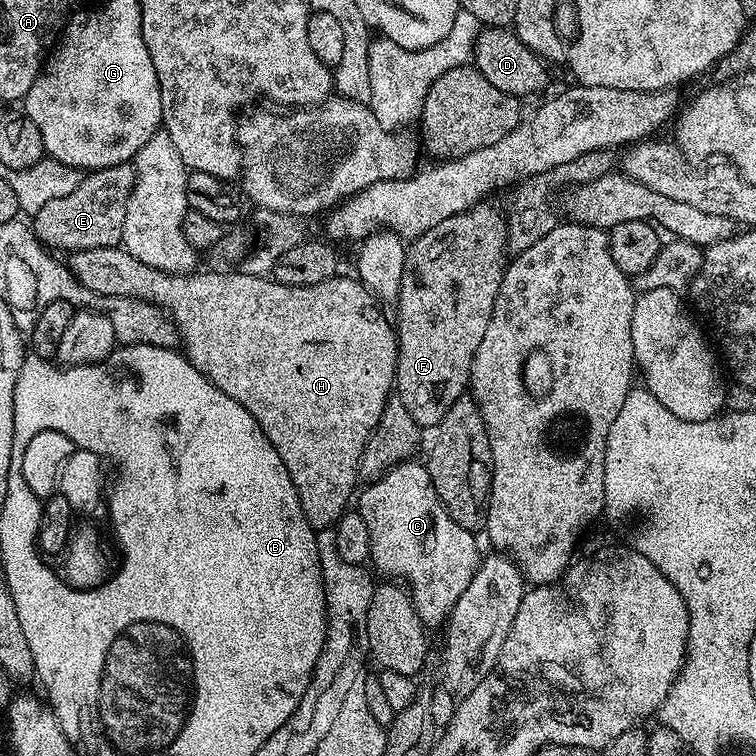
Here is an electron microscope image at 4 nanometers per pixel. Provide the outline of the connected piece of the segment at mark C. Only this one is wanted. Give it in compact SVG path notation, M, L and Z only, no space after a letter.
M416 463L399 464L391 468L385 476L371 481L365 487L368 489L359 493L361 496L358 511L370 530L371 567L384 575L381 577L403 582L412 597L412 604L418 610L418 618L429 629L439 629L451 614L454 602L462 598L462 590L470 586L470 578L474 578L480 565L482 551L476 545L477 537L474 533L458 526L458 522L450 518L446 506L442 506L438 490L434 490L434 482L430 482L427 467L423 463Z

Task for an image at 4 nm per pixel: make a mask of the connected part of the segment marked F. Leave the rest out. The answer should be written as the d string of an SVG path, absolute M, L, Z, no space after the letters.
M492 202L475 204L462 214L454 214L454 218L446 218L446 222L438 222L434 230L426 230L426 234L417 236L407 245L402 286L394 315L398 341L394 392L421 429L432 430L439 426L446 410L450 410L450 406L465 395L472 379L474 354L478 350L478 342L482 342L486 334L486 326L490 326L498 286L502 286L504 269L509 263L508 222L503 211L497 205L495 208Z

